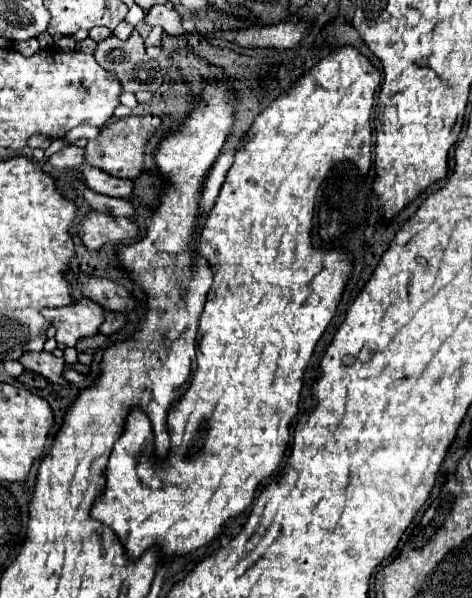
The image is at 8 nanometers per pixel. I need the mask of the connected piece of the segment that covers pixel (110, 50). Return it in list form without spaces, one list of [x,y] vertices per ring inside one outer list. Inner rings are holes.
[[[135,31],[127,41],[121,41],[117,37],[107,37],[101,43],[97,43],[95,49],[95,59],[103,69],[113,69],[117,71],[119,79],[133,77],[135,71],[147,71],[149,69],[149,57],[145,55],[143,39]]]

